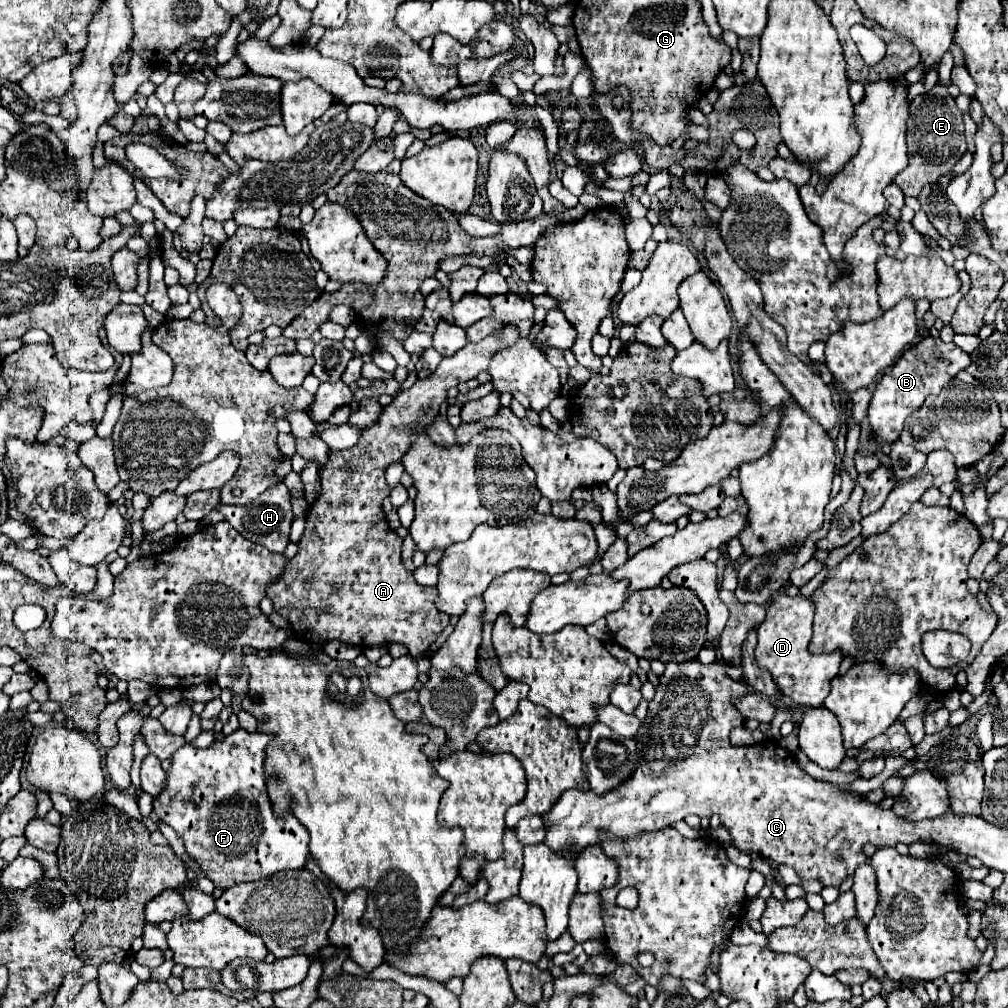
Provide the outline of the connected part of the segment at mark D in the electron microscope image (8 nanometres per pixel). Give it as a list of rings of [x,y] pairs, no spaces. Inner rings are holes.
[[[786,593],[776,595],[766,609],[766,619],[758,627],[758,645],[756,659],[758,665],[766,667],[778,689],[794,699],[800,705],[820,707],[830,693],[830,681],[838,675],[842,655],[838,651],[830,655],[810,653],[808,645],[812,639],[812,619],[814,619],[814,601],[812,597],[790,597]]]

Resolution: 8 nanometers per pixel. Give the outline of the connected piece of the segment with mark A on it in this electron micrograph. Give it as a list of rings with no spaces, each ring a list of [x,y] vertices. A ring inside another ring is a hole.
[[[504,327],[480,343],[466,343],[466,347],[462,347],[454,357],[442,359],[438,369],[430,377],[416,379],[410,389],[400,391],[390,405],[382,407],[378,421],[362,431],[358,443],[352,449],[346,449],[342,453],[328,453],[326,463],[318,469],[322,493],[308,507],[306,529],[298,543],[298,553],[286,563],[282,577],[278,577],[278,581],[272,581],[266,587],[266,597],[272,599],[274,611],[290,623],[290,629],[296,639],[306,641],[310,645],[326,645],[328,641],[340,641],[356,647],[386,647],[392,643],[402,643],[412,655],[418,657],[446,629],[450,617],[434,609],[438,587],[424,587],[412,577],[400,557],[402,539],[386,523],[382,501],[388,497],[390,487],[384,479],[384,469],[388,467],[388,463],[400,461],[402,453],[408,447],[408,441],[412,441],[414,431],[426,431],[426,425],[434,421],[440,405],[446,401],[446,391],[458,385],[460,381],[474,379],[480,371],[486,371],[492,355],[512,345],[516,337],[518,331],[514,327]]]

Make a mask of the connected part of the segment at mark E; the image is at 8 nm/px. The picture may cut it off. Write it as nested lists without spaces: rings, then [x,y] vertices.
[[[936,85],[928,93],[922,93],[910,103],[910,119],[908,119],[908,157],[910,165],[898,173],[894,183],[902,189],[906,197],[918,197],[924,185],[932,185],[938,177],[950,173],[952,165],[966,153],[964,141],[964,123],[962,111],[956,107],[948,89]]]

